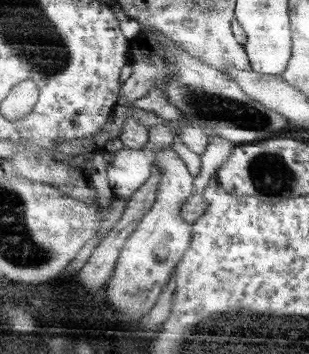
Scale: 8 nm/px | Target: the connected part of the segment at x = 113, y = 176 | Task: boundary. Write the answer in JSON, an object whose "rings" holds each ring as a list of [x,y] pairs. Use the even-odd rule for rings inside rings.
{"rings":[[[122,149],[108,163],[108,183],[114,195],[130,199],[142,189],[156,171],[156,161],[144,149]]]}

